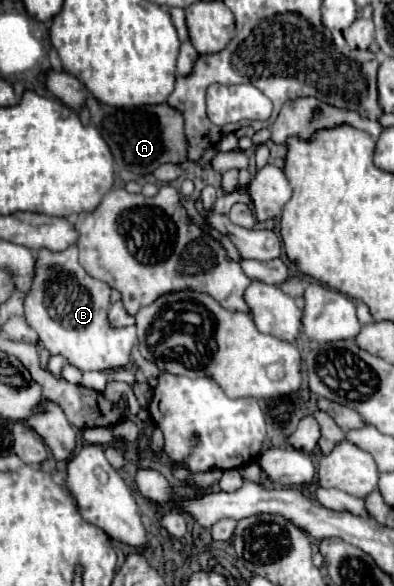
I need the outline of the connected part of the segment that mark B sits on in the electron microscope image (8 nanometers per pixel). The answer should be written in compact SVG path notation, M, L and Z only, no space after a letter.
M72 245L62 253L40 251L36 261L36 279L32 283L32 291L24 301L26 321L38 333L40 343L50 351L50 355L64 355L74 367L80 371L104 371L104 369L118 369L126 367L130 361L132 343L138 343L135 325L124 329L110 329L108 327L108 313L110 307L110 287L98 279L92 279L84 267L78 263L78 247Z

